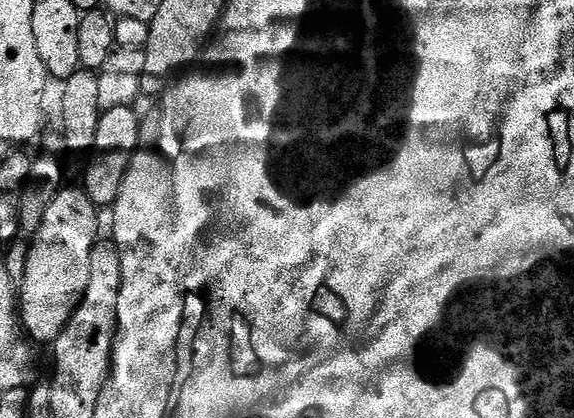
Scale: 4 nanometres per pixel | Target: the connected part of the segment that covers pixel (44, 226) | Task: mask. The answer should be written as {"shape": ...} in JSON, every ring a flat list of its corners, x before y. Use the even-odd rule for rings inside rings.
{"shape":[[64,187,49,203,39,230,30,238,23,281,17,285,21,328,32,342,54,342,66,327,89,283,89,251,95,246,97,207,82,188]]}

